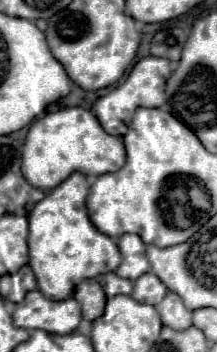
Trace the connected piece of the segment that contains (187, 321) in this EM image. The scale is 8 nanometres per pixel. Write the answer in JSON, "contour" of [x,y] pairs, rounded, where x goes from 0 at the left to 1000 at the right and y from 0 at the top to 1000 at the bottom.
{"contour":[[[774,830],[765,847],[719,869],[747,920],[783,926],[793,938],[857,938],[885,926],[885,886],[848,869],[839,847],[802,830]]]}

